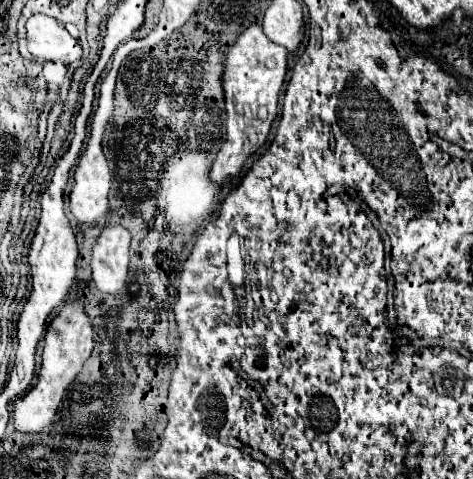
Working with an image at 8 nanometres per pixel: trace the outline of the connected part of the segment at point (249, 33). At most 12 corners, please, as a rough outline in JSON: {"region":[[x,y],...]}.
{"region":[[249,25],[227,53],[227,139],[211,181],[267,141],[287,49]]}

